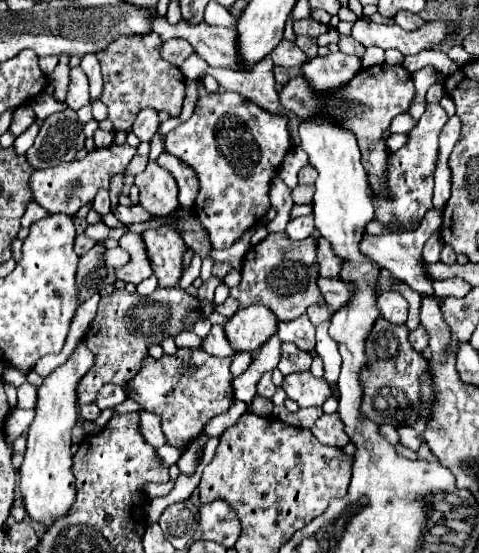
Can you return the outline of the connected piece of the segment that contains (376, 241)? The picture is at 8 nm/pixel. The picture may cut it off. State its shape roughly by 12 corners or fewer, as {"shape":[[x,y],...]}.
{"shape":[[442,210],[416,230],[364,234],[360,252],[418,294],[432,294],[422,246],[440,232]]}

